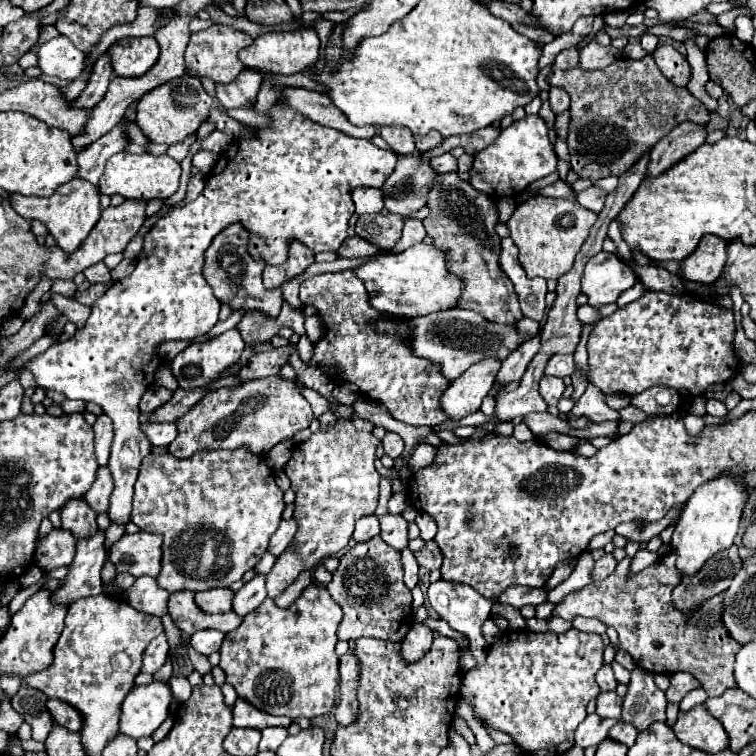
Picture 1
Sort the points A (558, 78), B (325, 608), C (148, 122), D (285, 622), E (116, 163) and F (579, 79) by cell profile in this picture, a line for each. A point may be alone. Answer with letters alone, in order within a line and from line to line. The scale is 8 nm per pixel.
A F
B D
C
E

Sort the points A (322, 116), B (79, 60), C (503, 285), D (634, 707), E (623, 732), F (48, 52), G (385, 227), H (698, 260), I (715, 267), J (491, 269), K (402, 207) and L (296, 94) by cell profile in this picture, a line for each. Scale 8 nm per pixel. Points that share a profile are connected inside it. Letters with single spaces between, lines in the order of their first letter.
A L
B F
C J
D
E
G
H I
K

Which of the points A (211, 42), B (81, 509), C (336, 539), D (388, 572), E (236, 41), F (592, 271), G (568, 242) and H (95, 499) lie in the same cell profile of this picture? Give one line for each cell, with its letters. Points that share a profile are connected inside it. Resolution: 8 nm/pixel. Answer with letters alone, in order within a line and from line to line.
A E
B
C
D
F
G
H

